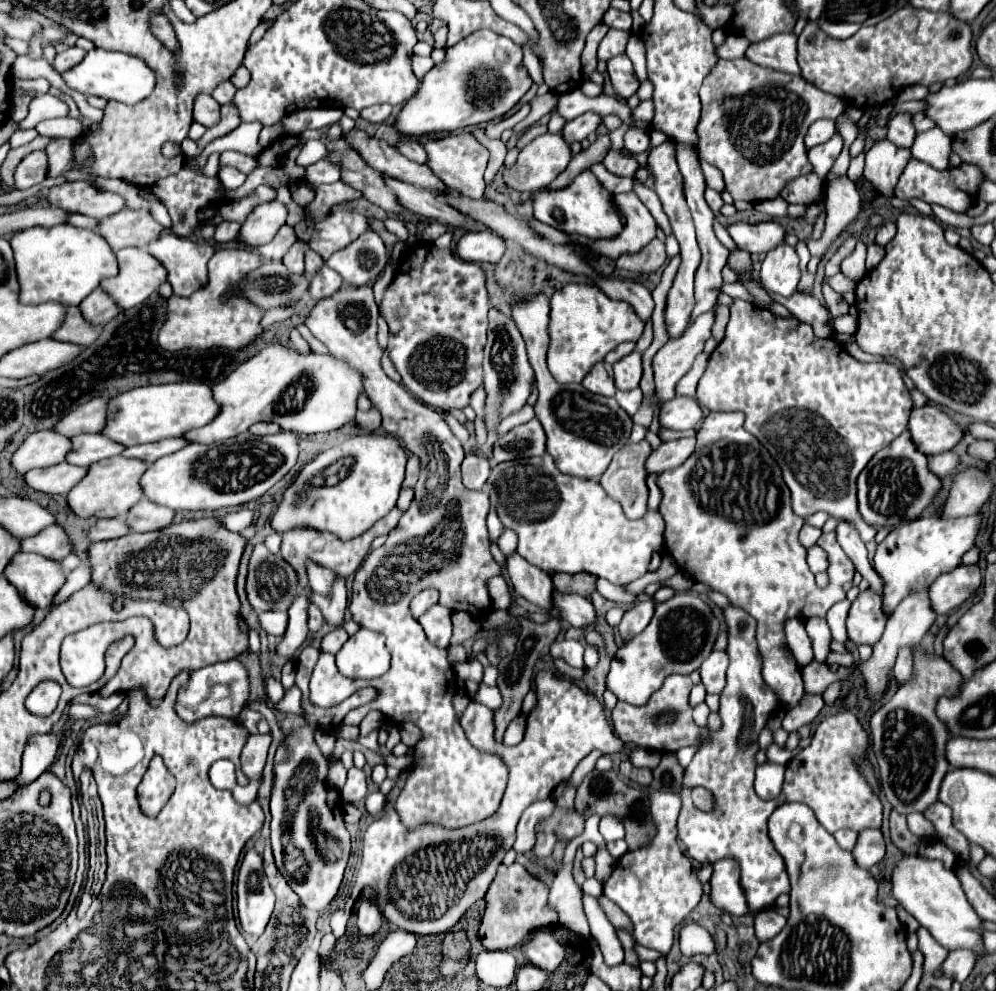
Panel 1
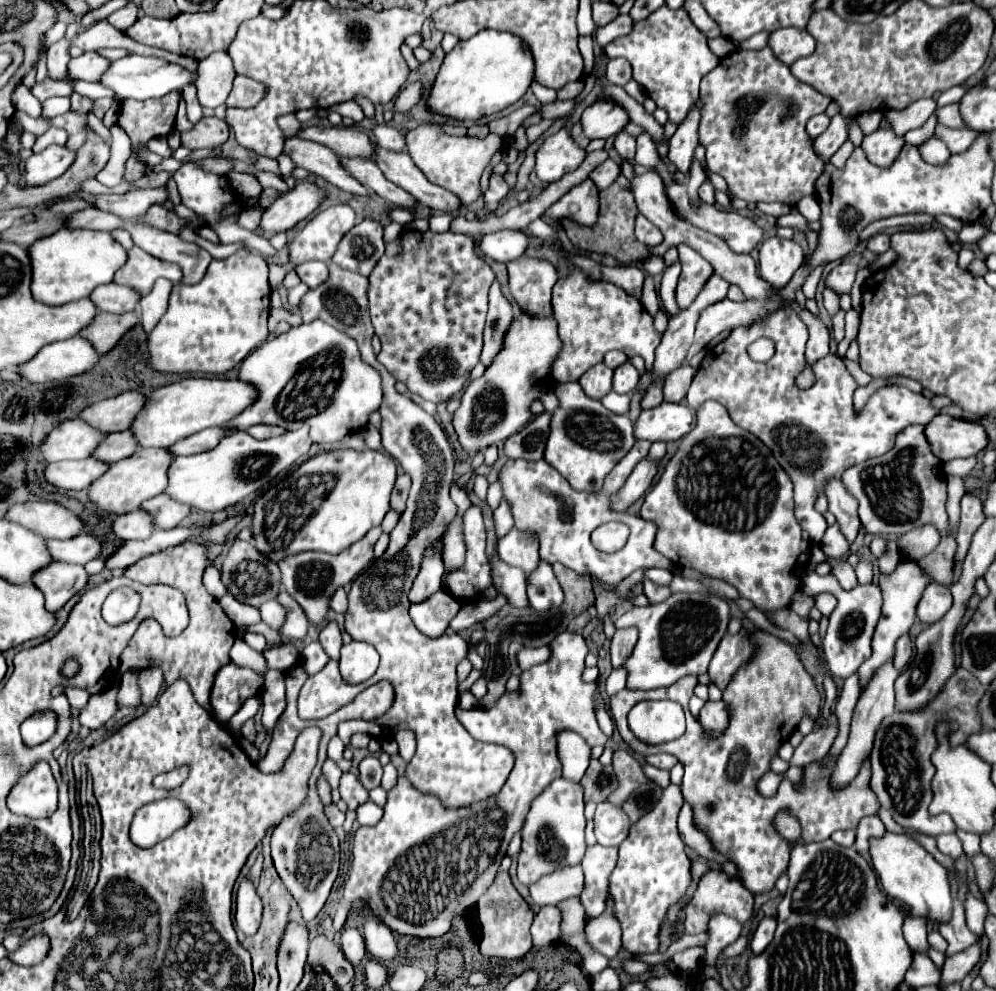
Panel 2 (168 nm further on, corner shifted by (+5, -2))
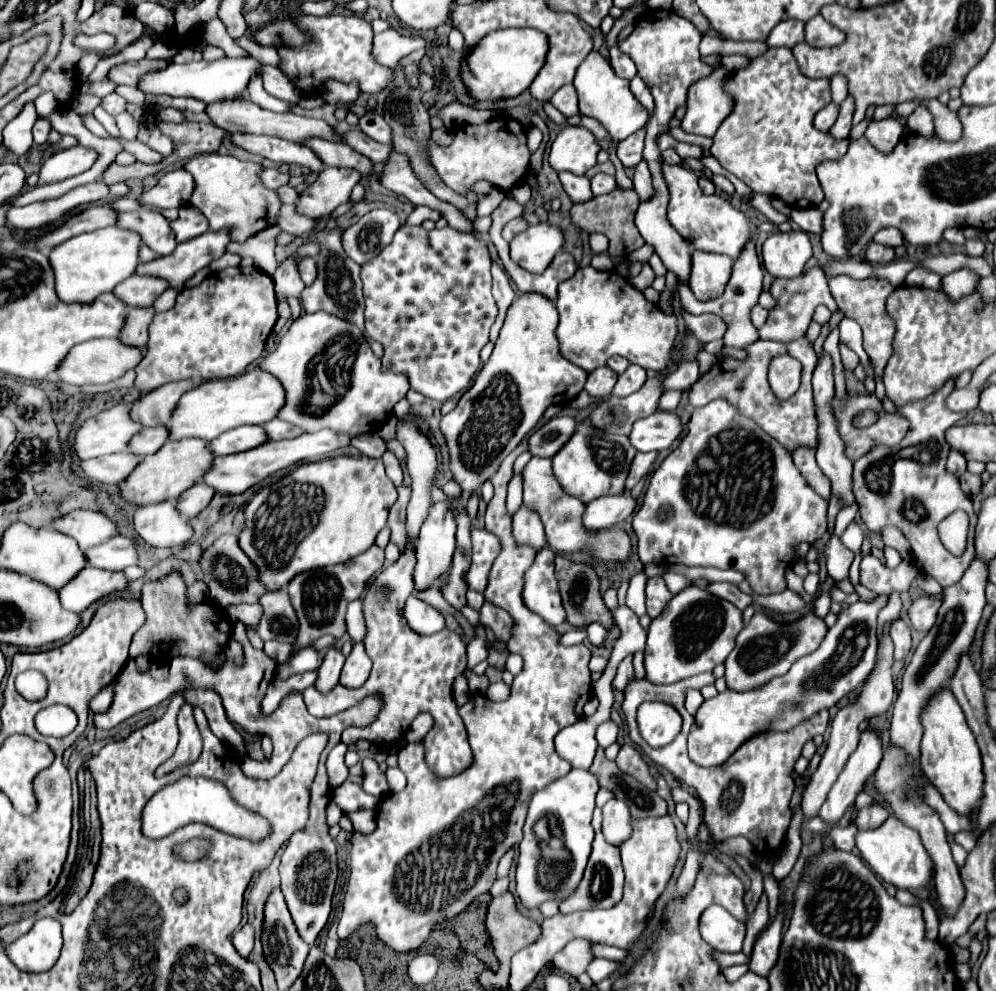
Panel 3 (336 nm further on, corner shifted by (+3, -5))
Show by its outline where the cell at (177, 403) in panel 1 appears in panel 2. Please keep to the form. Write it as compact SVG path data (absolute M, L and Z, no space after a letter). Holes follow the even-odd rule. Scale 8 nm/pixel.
M189 377L147 395L147 405L133 421L131 431L141 447L171 447L175 441L195 435L207 427L225 425L231 417L237 417L243 409L247 409L247 405L255 403L257 397L259 391L241 379Z

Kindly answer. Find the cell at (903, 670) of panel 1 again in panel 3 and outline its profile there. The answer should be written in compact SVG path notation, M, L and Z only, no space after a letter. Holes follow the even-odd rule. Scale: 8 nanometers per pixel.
M895 620L891 626L891 638L895 644L895 660L905 660L911 652L911 630L905 622Z

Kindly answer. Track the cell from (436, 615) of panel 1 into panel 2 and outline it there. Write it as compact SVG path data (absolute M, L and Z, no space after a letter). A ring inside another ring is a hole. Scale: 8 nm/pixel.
M441 589L427 601L413 603L409 615L421 633L425 633L427 637L439 637L445 633L445 629L449 627L451 619L457 615L459 609L459 601L455 601L451 593Z

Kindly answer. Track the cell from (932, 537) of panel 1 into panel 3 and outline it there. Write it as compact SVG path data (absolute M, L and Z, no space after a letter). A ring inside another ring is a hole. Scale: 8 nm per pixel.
M885 622L883 626L883 634L879 638L879 646L877 646L877 662L873 672L869 674L867 682L863 684L861 692L857 694L857 698L849 704L839 708L839 712L835 714L833 722L831 722L831 734L829 734L829 746L825 756L821 758L821 764L817 768L817 772L811 776L811 782L807 784L805 792L803 792L803 812L805 812L805 820L811 820L813 816L817 816L821 804L825 802L825 796L829 792L829 788L833 786L833 780L837 780L841 768L845 766L845 760L849 758L849 754L857 748L859 742L859 724L871 720L873 716L879 716L883 712L889 710L889 706L893 704L895 698L895 684L891 678L891 666L893 666L893 640L889 636L889 628L893 622Z

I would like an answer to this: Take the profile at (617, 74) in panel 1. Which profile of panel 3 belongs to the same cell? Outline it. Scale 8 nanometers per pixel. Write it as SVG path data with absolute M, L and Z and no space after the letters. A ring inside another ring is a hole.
M611 48L609 50L609 62L611 62L611 68L615 70L615 74L617 76L621 76L621 78L627 78L627 80L631 80L631 78L635 78L637 76L637 68L635 68L635 62L627 56L627 54L623 54L623 52L619 52L617 48Z

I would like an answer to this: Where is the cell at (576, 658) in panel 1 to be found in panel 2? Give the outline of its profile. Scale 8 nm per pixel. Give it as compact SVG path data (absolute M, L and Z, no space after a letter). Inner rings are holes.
M523 647L519 653L517 653L517 665L521 671L533 667L533 665L539 665L543 661L547 661L551 657L551 651L549 647L537 647L537 649L531 649L531 647Z

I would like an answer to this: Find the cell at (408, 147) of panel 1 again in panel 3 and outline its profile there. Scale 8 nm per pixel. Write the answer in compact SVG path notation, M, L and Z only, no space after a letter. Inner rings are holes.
M367 110L367 114L359 118L359 126L369 138L373 138L381 144L393 144L393 132L379 112Z

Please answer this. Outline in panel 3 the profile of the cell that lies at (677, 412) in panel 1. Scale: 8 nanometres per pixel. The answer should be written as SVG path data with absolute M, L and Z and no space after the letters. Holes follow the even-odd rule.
M657 410L647 418L639 418L629 434L631 444L639 452L665 450L683 434L681 418L675 412Z

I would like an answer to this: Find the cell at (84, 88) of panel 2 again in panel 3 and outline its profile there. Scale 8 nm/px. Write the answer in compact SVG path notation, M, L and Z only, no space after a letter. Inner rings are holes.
M117 86L115 88L115 92L119 94L119 96L123 96L127 102L131 102L131 104L143 104L145 102L145 94L139 90L139 88L129 88L129 86Z

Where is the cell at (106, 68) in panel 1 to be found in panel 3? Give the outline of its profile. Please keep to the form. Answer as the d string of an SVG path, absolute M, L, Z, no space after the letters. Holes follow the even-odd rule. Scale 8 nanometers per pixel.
M182 47L174 56L174 63L178 64L169 64L167 68L149 70L149 72L141 74L137 88L143 94L191 96L191 98L199 98L203 102L217 102L217 100L231 100L233 96L239 96L241 92L245 92L249 78L261 72L261 62L255 60L253 56L251 58L221 58L215 62L199 60L201 58L201 52ZM198 60L199 62L192 62ZM188 62L189 64L183 64Z

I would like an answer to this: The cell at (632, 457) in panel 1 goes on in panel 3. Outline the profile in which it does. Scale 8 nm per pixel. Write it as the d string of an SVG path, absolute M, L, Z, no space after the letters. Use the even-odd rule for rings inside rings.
M637 452L637 456L635 456L633 462L631 462L627 480L625 480L625 488L627 488L627 490L631 490L631 488L641 480L641 476L649 472L651 464L655 462L655 458L657 458L657 452Z

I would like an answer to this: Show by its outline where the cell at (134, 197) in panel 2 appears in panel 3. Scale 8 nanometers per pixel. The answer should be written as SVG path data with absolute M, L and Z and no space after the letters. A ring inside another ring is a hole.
M173 170L167 172L157 186L143 192L137 202L143 206L151 206L157 210L167 208L181 208L189 202L189 196L193 192L193 178L185 170Z

